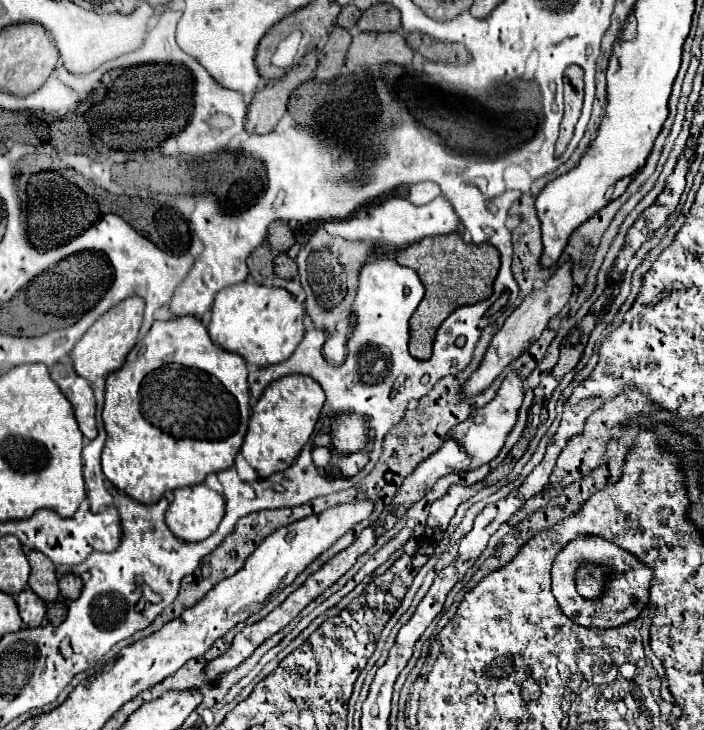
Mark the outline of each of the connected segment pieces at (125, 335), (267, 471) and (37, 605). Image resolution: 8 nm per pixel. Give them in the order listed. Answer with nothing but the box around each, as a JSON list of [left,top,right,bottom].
[[70,296,144,382],[242,374,326,478],[16,588,46,628]]

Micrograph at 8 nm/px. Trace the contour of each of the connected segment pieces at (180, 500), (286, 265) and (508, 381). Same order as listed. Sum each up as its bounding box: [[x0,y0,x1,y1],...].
[[166,484,224,542],[274,252,298,280],[454,370,524,468]]

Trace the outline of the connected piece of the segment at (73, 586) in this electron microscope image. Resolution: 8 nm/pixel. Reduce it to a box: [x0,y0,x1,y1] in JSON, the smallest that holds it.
[60,574,82,600]

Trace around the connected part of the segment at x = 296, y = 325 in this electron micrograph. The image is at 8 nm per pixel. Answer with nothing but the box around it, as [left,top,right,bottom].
[208,282,304,366]

